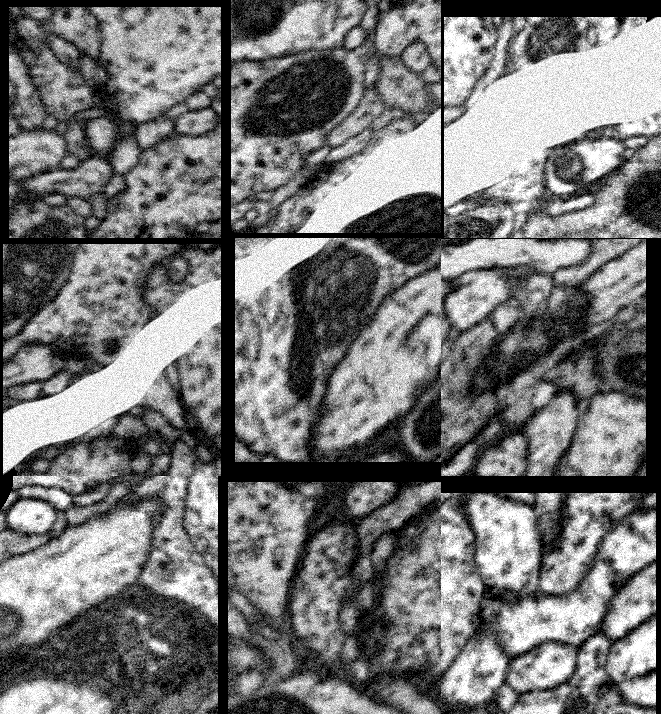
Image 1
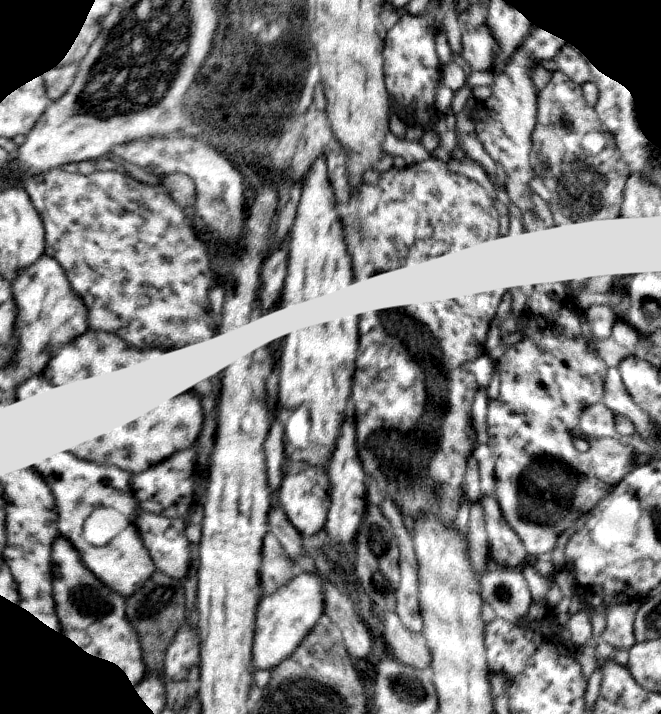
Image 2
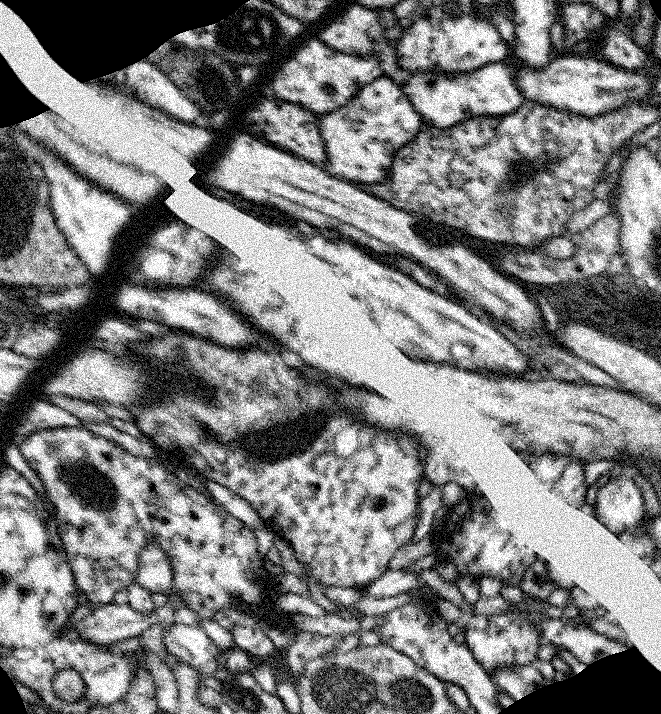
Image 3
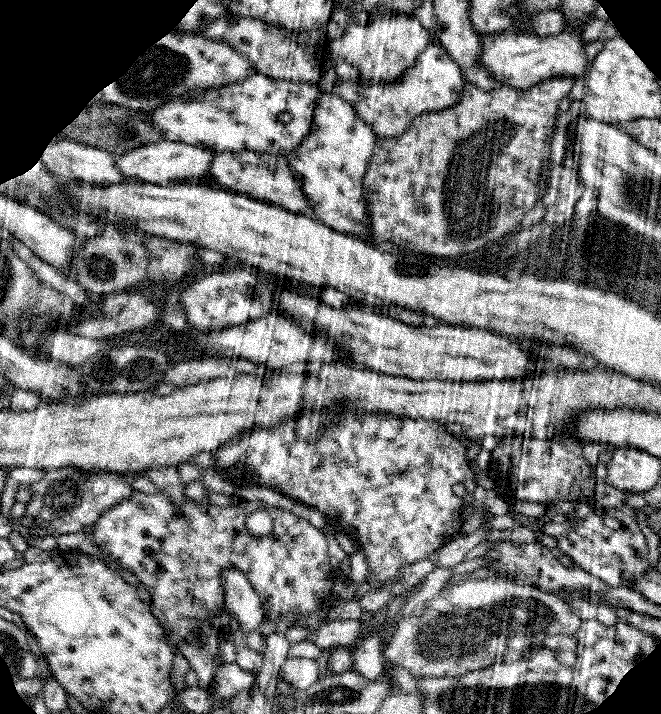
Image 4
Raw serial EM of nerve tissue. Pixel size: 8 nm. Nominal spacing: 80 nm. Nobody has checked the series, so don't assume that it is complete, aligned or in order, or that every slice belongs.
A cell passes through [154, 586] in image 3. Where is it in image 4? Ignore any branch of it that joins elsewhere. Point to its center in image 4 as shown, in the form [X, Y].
[241, 599]

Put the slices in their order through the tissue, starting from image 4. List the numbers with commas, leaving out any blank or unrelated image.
4, 3, 2, 1

